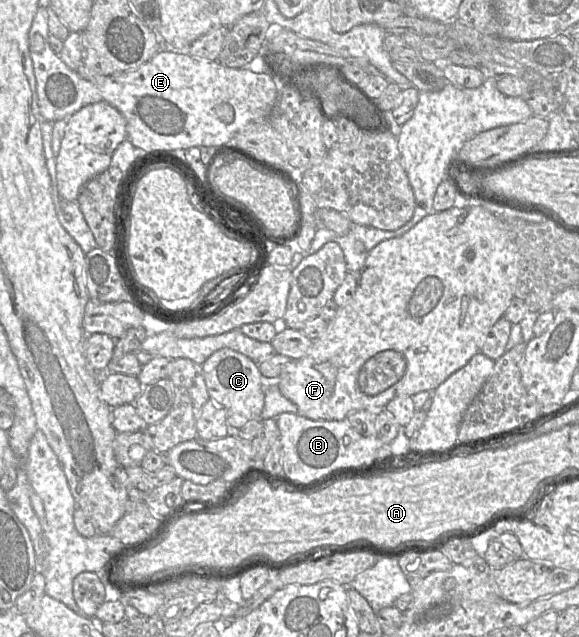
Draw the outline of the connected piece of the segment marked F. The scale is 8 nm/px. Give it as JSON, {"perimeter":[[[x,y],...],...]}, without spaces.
{"perimeter":[[[477,205],[452,206],[422,218],[403,235],[384,240],[368,254],[364,266],[358,273],[358,285],[351,302],[338,307],[336,315],[328,321],[324,334],[312,344],[306,355],[287,363],[277,379],[281,393],[292,401],[301,414],[311,420],[342,421],[352,412],[368,410],[378,415],[394,398],[411,397],[422,391],[435,391],[449,376],[465,366],[478,352],[494,324],[504,316],[514,292],[519,276],[519,254],[510,232],[505,228],[505,220],[500,220],[485,208]]]}

